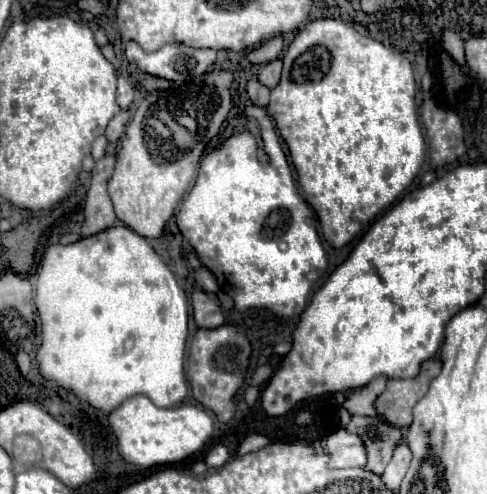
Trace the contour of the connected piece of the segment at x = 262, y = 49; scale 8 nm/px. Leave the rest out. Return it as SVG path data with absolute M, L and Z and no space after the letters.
M274 36L274 38L268 40L266 44L250 50L250 52L248 52L248 60L250 60L252 64L268 64L268 62L280 58L282 46L284 46L282 36Z

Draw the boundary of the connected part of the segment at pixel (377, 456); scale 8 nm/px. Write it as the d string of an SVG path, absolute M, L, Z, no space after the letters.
M354 416L346 430L364 440L368 452L364 468L378 476L384 472L386 464L390 462L396 442L404 438L404 432L394 424L388 424L382 416L370 416L370 418Z

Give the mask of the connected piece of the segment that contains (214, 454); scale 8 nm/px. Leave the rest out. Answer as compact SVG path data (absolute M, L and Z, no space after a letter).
M214 444L206 454L208 468L220 468L226 464L226 460L228 460L228 448L224 444Z

